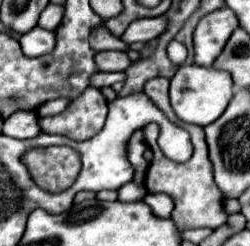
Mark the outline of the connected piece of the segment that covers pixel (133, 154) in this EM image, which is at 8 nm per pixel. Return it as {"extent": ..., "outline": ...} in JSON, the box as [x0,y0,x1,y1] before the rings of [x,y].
{"extent":[128,130,148,184],"outline":[[[138,130],[132,134],[132,138],[128,140],[128,158],[130,162],[134,164],[134,170],[136,170],[136,176],[134,176],[134,182],[138,184],[144,184],[144,176],[146,176],[146,168],[148,168],[148,162],[144,160],[144,150],[146,150],[146,140],[144,140],[144,130]]]}

